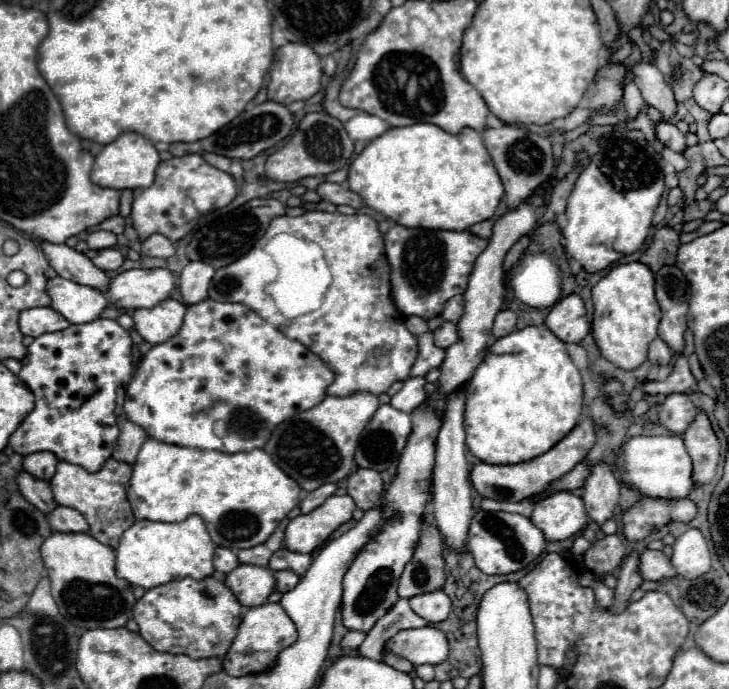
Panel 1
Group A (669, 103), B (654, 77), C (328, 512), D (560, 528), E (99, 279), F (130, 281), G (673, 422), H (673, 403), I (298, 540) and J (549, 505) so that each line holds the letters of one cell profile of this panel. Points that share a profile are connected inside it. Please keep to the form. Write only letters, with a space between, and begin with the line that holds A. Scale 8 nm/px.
A B
C I
D J
E
F
G H

